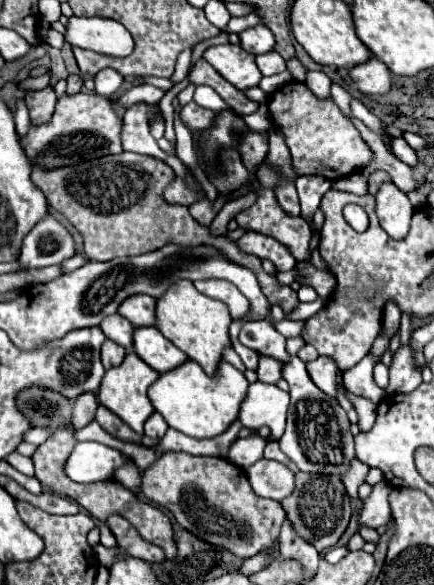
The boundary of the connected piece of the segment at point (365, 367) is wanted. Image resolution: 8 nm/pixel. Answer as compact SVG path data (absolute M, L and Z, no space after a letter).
M369 352L359 364L355 364L353 368L343 372L343 384L345 384L345 388L349 388L349 392L353 392L357 396L365 396L365 398L373 400L375 404L379 404L381 398L385 396L385 390L381 390L373 380L375 364L377 364L377 360Z

